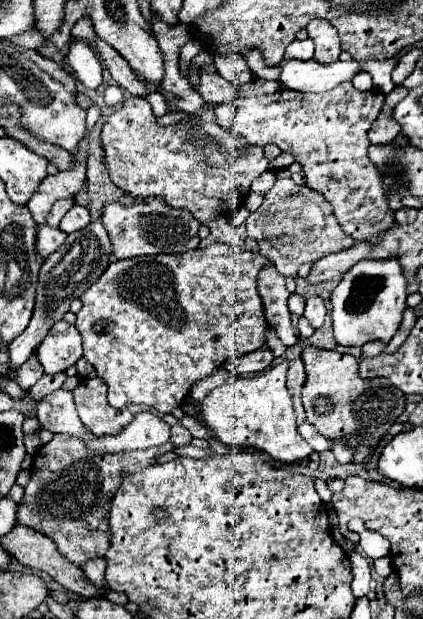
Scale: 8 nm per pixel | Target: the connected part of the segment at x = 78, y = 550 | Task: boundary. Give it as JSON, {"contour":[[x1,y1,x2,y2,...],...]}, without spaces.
{"contour":[[157,414,159,418,167,418,171,426,171,438,155,448,109,454,109,456,93,456,83,446,81,440,75,440,69,434,55,434,53,440,39,448,33,456,31,480,25,486,25,496,17,508,17,524,25,524,51,540,55,540,57,548,63,556,77,566,88,560,103,558,109,550,109,508,115,492,123,484,125,474,137,474,145,470,149,464,157,464,157,458,175,452,181,446,191,444,189,430,177,420,173,414]]}

